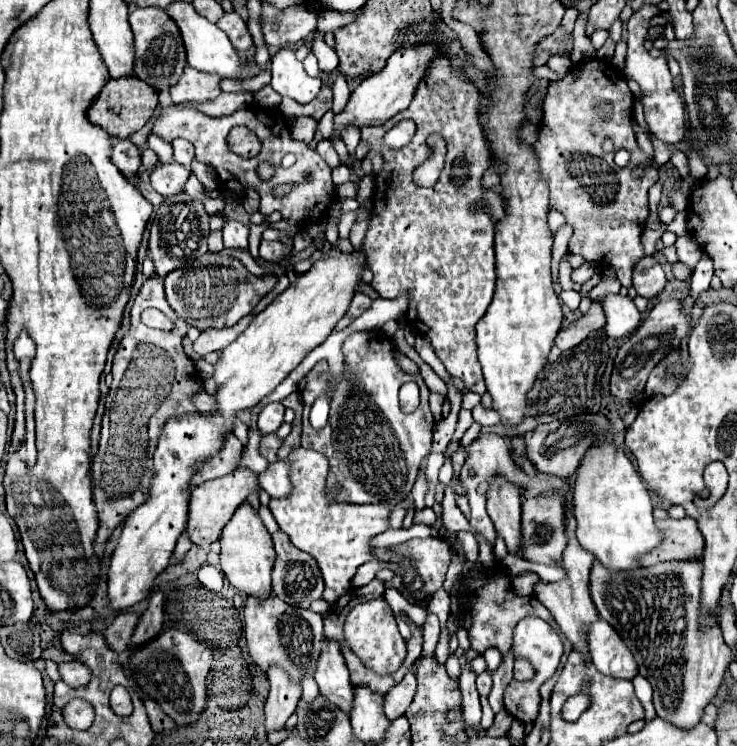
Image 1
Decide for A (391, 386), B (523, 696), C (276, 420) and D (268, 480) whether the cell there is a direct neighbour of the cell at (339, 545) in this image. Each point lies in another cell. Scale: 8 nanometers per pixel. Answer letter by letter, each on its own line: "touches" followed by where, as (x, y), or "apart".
A: touches (325, 484)
B: apart
C: apart
D: touches (291, 482)

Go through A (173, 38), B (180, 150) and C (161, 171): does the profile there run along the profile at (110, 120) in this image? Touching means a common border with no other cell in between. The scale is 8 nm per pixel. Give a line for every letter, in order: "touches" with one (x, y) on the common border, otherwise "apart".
A: touches (147, 83)
B: apart
C: apart

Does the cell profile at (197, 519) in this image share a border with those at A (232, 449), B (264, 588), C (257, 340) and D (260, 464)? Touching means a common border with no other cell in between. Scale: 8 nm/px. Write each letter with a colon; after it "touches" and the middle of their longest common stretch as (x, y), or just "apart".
A: touches (215, 477)
B: touches (230, 518)
C: touches (188, 508)
D: touches (249, 469)

